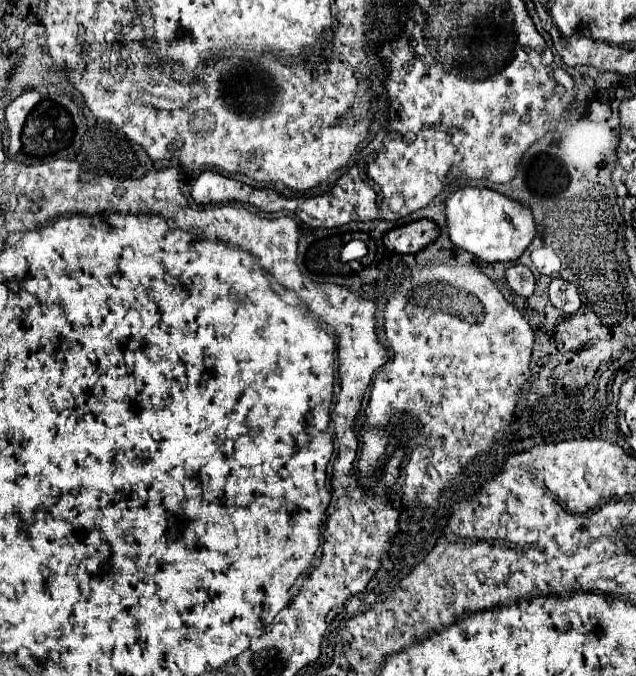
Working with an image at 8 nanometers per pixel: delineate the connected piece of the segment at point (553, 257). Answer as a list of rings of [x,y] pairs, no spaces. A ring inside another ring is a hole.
[[[550,247],[534,249],[534,251],[532,251],[532,261],[534,261],[536,269],[538,269],[542,275],[556,277],[558,271],[560,271],[560,259],[558,259],[558,255],[556,255]]]

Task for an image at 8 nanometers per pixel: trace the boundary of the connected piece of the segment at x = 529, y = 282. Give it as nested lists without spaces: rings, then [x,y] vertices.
[[[512,265],[506,269],[506,279],[510,289],[520,297],[530,297],[534,293],[534,275],[526,265]]]

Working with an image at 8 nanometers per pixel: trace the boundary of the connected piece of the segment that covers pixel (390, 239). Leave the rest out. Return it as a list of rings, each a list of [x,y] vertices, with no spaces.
[[[418,219],[408,225],[396,227],[384,235],[384,245],[394,253],[416,253],[430,243],[434,243],[440,235],[440,229],[430,219]]]

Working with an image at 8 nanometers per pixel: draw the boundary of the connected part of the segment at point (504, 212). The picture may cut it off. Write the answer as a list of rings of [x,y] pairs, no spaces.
[[[464,187],[446,199],[446,219],[450,241],[482,261],[516,261],[536,235],[528,207],[492,189]]]

